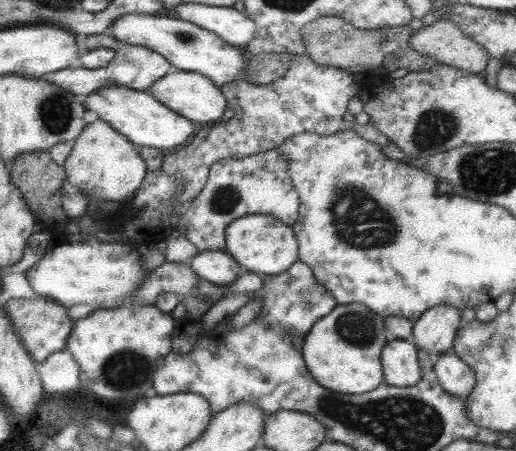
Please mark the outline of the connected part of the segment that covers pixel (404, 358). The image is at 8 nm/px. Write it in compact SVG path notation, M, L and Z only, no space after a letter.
M390 339L382 349L380 365L382 365L382 379L392 387L406 389L422 381L418 347L406 339L402 341Z

